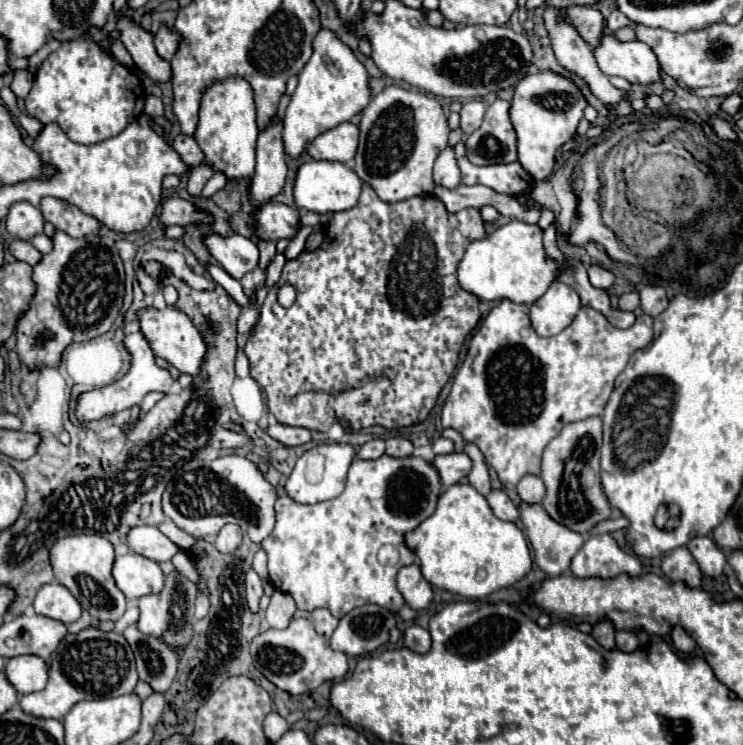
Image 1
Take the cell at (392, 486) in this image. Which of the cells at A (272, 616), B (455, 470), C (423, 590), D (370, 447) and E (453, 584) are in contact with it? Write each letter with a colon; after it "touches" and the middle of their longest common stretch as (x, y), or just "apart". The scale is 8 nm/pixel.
A: touches (290, 596)
B: touches (437, 474)
C: touches (396, 581)
D: touches (370, 459)
E: touches (416, 526)

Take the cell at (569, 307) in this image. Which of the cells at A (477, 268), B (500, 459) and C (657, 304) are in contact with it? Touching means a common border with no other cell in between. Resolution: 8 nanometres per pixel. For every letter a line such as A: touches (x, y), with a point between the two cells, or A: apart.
A: touches (543, 294)
B: touches (553, 334)
C: apart

